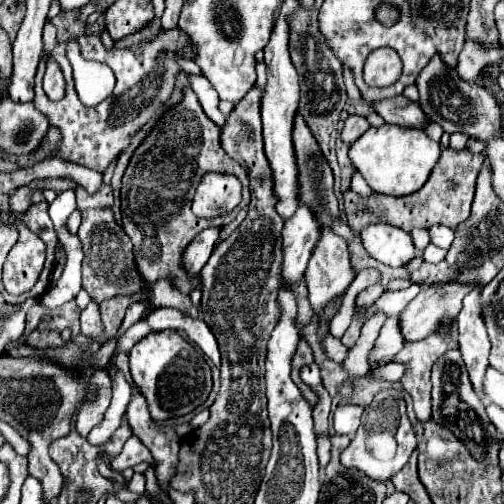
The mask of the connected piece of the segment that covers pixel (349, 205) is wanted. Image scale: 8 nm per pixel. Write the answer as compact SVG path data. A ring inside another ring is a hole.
M468 146L464 150L446 148L442 150L442 156L434 166L428 182L416 194L408 194L404 198L388 198L384 194L372 194L370 198L362 198L350 190L344 194L348 224L356 226L356 230L362 230L362 226L368 226L372 222L392 224L402 230L412 230L416 226L430 228L432 224L444 224L454 230L470 214L476 176L480 172L482 162L484 162L484 156L480 152L470 152Z

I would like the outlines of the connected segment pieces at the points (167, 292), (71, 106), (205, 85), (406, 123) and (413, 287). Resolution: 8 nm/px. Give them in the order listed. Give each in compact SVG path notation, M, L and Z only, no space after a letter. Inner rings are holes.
M158 280L150 290L152 290L152 296L150 296L148 302L150 302L154 308L170 306L170 308L176 308L176 310L184 312L184 314L190 316L190 318L198 318L198 316L200 316L200 310L192 304L190 296L180 294L176 288L172 288L170 280Z
M180 28L166 30L158 38L150 40L138 48L130 48L130 50L120 50L120 48L106 50L104 44L100 42L100 36L94 36L94 34L80 36L78 44L80 44L84 58L98 59L98 62L104 62L106 66L110 66L114 70L114 74L116 74L114 92L98 106L92 106L92 108L84 106L74 87L71 65L68 64L68 58L64 56L66 42L58 42L50 54L42 54L42 58L40 58L34 78L34 106L42 114L48 114L48 120L52 122L52 126L60 128L60 132L62 132L62 146L58 148L56 156L102 172L112 162L112 158L118 156L128 146L132 134L144 122L148 122L148 118L152 114L156 114L158 108L168 100L172 86L174 86L174 74L180 70L180 66L174 60L174 54L178 50L186 58L192 58L192 46L188 46L188 38L184 38L184 32ZM48 58L52 58L60 66L64 80L66 80L66 96L58 102L48 100L42 87ZM148 74L150 74L150 86L148 86Z
M188 74L188 80L190 80L190 86L192 86L192 90L196 92L196 96L200 100L200 106L202 106L204 114L212 122L216 122L218 126L222 126L226 122L226 116L218 110L218 94L216 94L216 90L212 90L210 82L204 76L196 76L196 74L190 76Z
M404 96L390 98L388 102L372 102L372 106L388 124L416 130L426 130L426 126L430 124L430 118L422 112L420 104L410 102Z
M410 284L410 288L406 288L406 292L384 292L370 308L364 306L354 306L354 318L362 320L362 324L366 324L372 316L376 316L378 312L386 314L386 316L398 316L406 304L418 296L418 292L424 288L426 284Z

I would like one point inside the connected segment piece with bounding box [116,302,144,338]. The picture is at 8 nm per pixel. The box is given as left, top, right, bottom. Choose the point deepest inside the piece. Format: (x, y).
(134, 313)

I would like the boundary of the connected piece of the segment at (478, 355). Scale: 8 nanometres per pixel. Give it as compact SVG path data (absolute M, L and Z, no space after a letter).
M476 286L462 302L462 310L458 314L458 330L460 330L460 352L466 362L470 380L474 390L482 390L484 372L488 368L490 354L490 338L486 330L486 322L482 316L482 286Z

